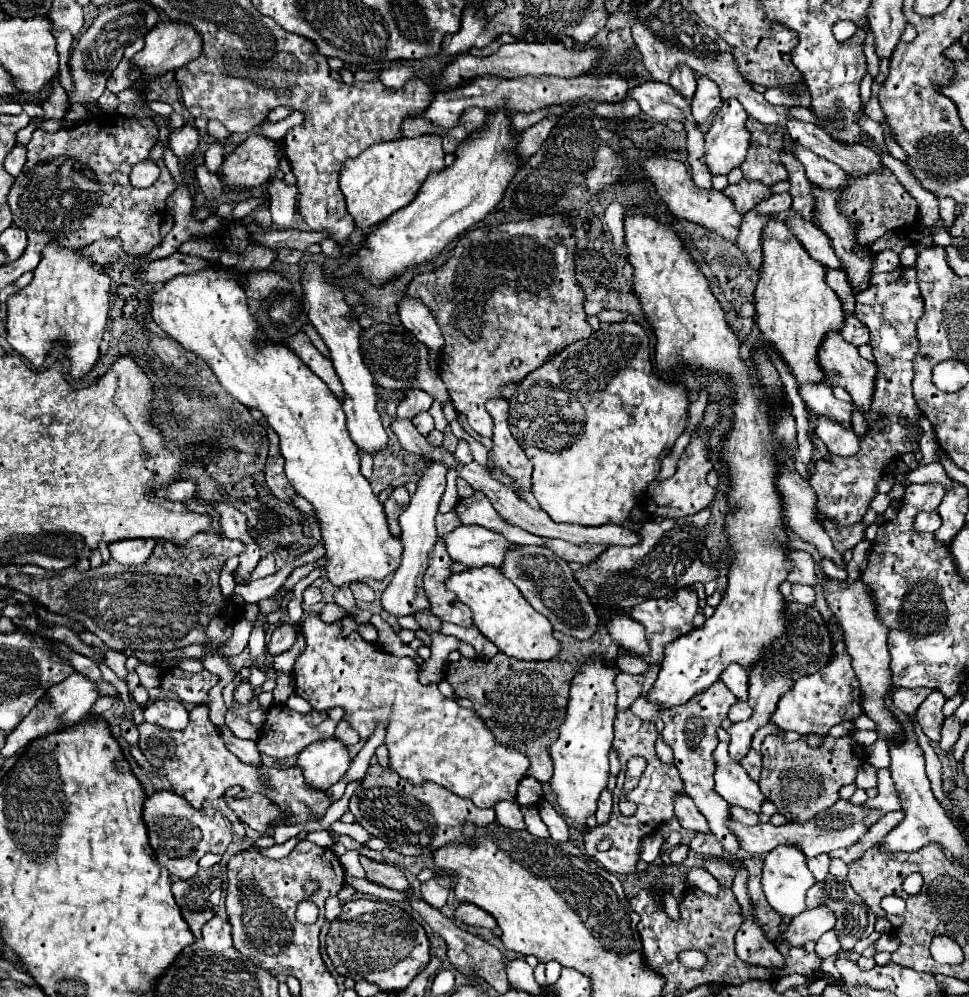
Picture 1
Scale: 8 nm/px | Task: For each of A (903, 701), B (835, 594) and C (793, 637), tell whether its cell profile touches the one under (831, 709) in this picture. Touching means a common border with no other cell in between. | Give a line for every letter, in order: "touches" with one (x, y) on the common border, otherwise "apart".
A: apart
B: touches (855, 674)
C: touches (801, 677)

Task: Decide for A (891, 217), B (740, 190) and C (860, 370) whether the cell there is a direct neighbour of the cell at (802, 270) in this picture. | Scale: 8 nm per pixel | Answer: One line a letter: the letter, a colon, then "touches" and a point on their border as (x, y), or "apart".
A: apart
B: apart
C: touches (816, 353)

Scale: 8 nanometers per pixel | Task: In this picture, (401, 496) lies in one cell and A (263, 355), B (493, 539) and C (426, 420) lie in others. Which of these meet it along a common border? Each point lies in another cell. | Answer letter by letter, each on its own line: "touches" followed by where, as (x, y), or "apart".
A: touches (387, 523)
B: apart
C: apart

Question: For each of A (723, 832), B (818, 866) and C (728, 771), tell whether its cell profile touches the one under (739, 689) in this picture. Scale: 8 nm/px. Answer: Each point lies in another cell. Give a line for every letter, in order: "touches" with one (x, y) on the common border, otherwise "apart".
A: touches (729, 690)
B: apart
C: apart

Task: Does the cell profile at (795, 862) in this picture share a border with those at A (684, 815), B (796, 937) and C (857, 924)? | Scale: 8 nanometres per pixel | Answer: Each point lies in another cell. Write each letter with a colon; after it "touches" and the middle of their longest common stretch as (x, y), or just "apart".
A: apart
B: touches (799, 913)
C: touches (806, 894)

